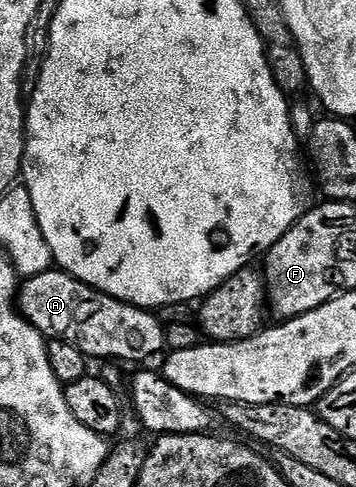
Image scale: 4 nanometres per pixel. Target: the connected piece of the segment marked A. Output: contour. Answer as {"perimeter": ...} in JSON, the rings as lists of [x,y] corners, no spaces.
{"perimeter":[[[51,268],[45,270],[43,274],[25,279],[19,285],[16,305],[22,318],[28,320],[28,324],[35,326],[42,333],[43,339],[72,344],[72,348],[80,348],[80,352],[88,360],[108,358],[104,360],[113,360],[118,364],[123,364],[122,362],[146,364],[149,363],[146,362],[149,358],[156,357],[158,353],[161,355],[167,349],[166,327],[154,312],[108,296],[104,292],[94,289],[93,286],[84,284],[78,278],[72,277],[64,270]]]}

